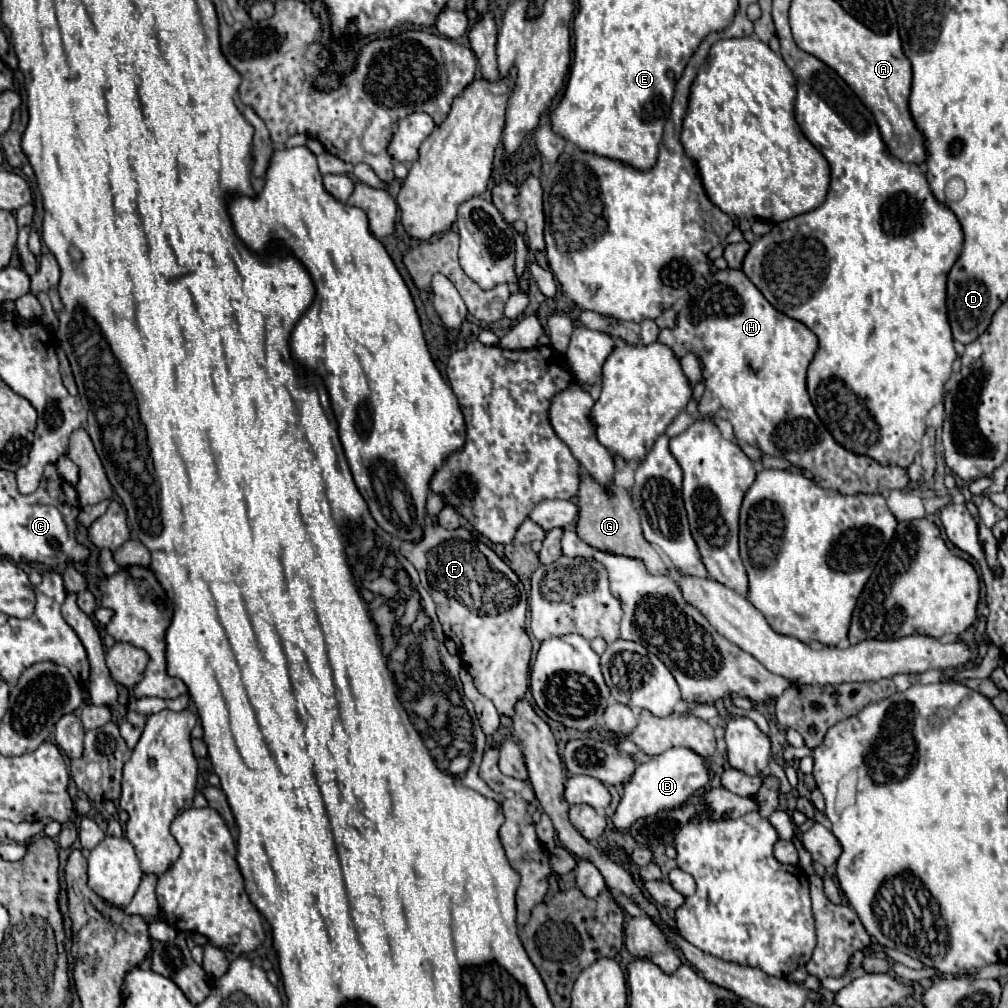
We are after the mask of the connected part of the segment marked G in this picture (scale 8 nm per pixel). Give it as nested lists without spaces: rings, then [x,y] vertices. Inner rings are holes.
[[[581,476],[581,486],[579,486],[579,520],[577,520],[577,526],[575,526],[577,536],[583,542],[587,542],[591,548],[595,548],[595,550],[641,560],[645,564],[647,572],[653,574],[653,576],[659,576],[659,574],[669,576],[669,564],[641,536],[641,522],[639,522],[639,516],[637,516],[635,508],[633,508],[631,496],[625,490],[617,488],[617,486],[613,486],[611,490],[613,490],[613,496],[609,496],[593,478]]]

